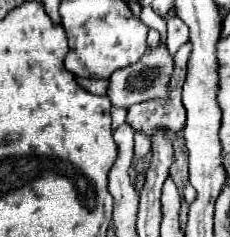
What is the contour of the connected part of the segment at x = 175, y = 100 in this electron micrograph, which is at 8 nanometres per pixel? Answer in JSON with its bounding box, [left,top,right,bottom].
[126,42,190,138]

